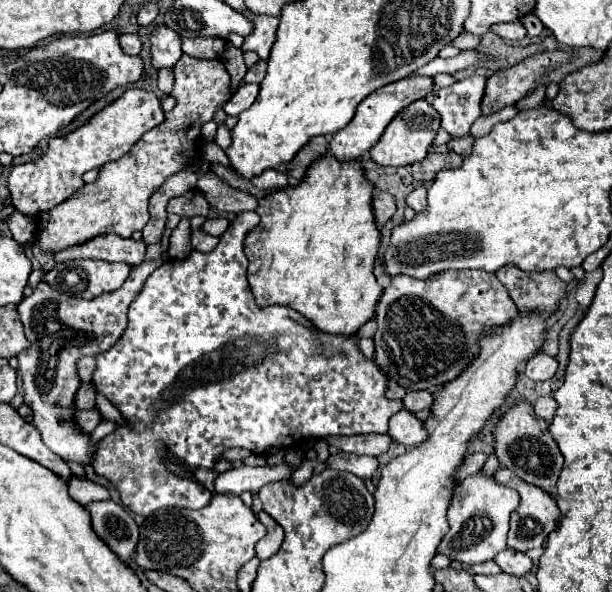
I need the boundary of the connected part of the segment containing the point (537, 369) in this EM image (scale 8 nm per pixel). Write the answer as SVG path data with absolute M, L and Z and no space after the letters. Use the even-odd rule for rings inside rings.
M537 354L535 358L529 360L529 364L525 364L525 376L535 380L535 382L543 382L543 380L551 380L559 370L559 362L553 356L547 354Z

